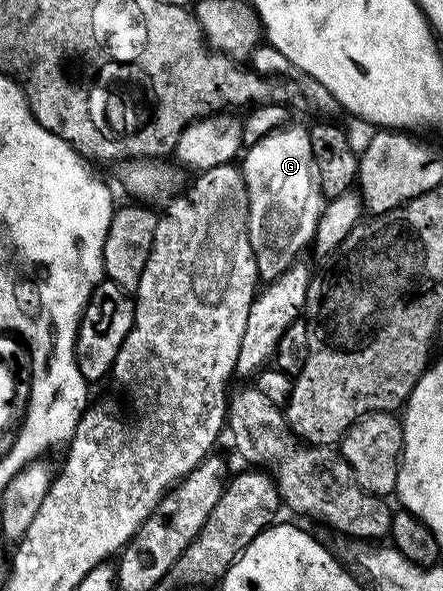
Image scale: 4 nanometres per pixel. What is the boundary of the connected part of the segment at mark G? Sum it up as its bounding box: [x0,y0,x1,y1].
[241,124,325,282]

